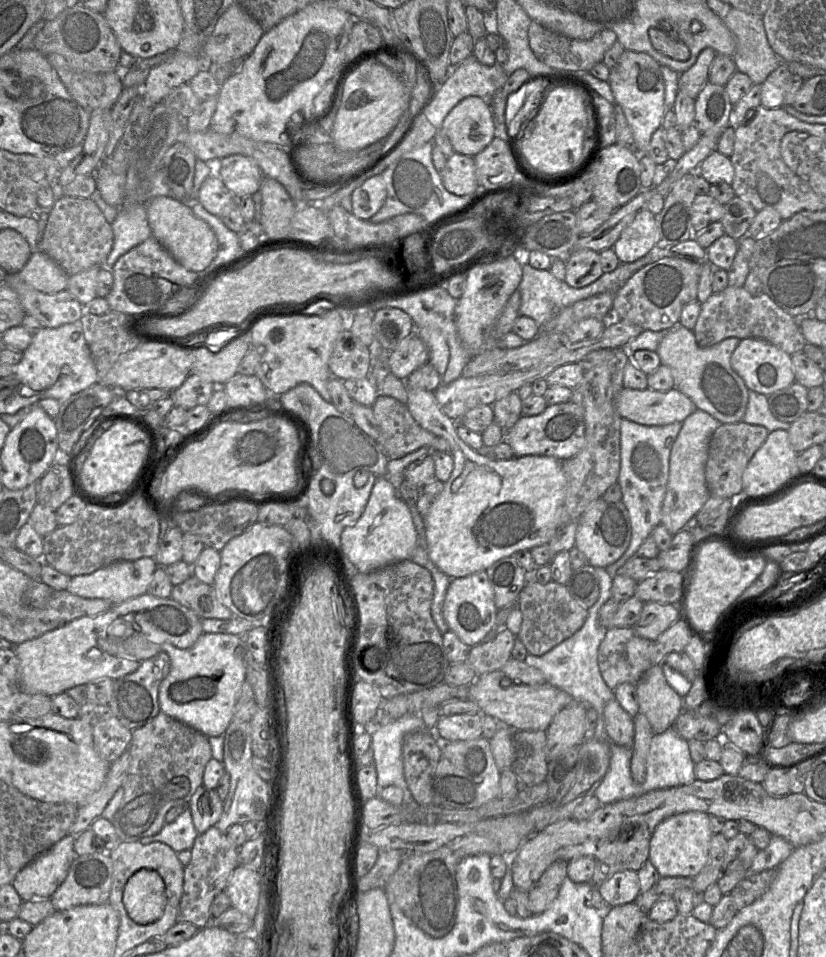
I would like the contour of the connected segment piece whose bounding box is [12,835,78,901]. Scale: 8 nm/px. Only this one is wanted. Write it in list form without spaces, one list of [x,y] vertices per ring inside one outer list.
[[[66,835],[16,875],[12,884],[22,901],[51,898],[78,856],[74,850],[76,836]]]

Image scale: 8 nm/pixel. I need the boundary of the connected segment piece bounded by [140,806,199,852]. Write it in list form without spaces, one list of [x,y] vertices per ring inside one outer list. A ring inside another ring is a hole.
[[[187,806],[173,822],[165,823],[158,834],[143,837],[140,843],[148,845],[160,841],[170,846],[174,851],[181,852],[191,849],[198,835],[199,833],[193,824],[190,807]]]

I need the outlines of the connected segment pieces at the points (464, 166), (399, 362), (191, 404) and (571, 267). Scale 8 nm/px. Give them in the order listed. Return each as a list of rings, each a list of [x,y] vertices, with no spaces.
[[[455,152],[447,159],[440,177],[445,189],[457,196],[473,195],[480,189],[476,178],[474,158],[471,156]]]
[[[413,333],[389,353],[389,369],[401,380],[406,380],[417,368],[429,360],[429,352],[421,338]]]
[[[190,374],[184,383],[170,393],[175,407],[188,411],[198,405],[207,405],[216,386],[197,374]]]
[[[591,249],[572,251],[566,258],[564,281],[574,288],[591,284],[603,274],[600,255]]]

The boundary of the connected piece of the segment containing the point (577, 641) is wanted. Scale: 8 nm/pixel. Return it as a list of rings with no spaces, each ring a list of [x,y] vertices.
[[[595,567],[600,580],[600,595],[597,602],[588,608],[588,617],[584,625],[571,637],[567,638],[542,656],[528,654],[524,660],[530,666],[539,669],[548,683],[568,693],[573,700],[579,701],[589,708],[594,708],[598,718],[592,738],[598,741],[609,741],[604,722],[604,706],[614,697],[614,690],[610,689],[602,678],[599,670],[597,654],[604,639],[607,628],[599,623],[600,608],[612,598],[611,587],[613,577],[605,568]]]

